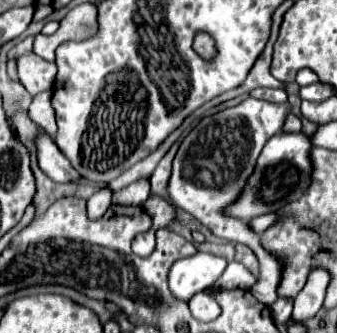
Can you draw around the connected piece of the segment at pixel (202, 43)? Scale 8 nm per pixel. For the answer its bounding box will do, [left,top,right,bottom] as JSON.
[193,33,215,53]

